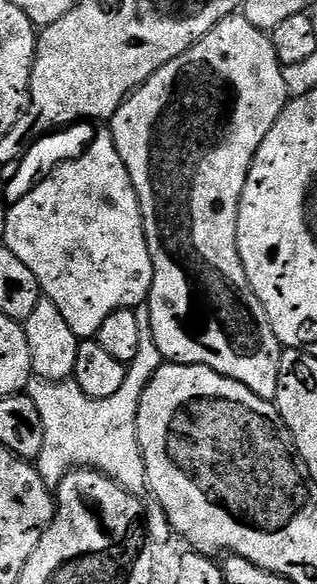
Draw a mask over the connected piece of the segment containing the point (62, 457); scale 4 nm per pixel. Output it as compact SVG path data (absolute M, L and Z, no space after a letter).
M140 303L133 309L137 325L141 331L138 346L138 358L128 365L126 382L114 398L95 400L77 386L75 380L42 380L33 378L28 381L26 394L38 406L42 414L42 454L34 462L42 478L49 486L59 486L67 472L75 468L95 468L118 482L128 492L143 493L148 487L146 462L136 433L138 406L150 378L160 369L162 357L154 342L150 326L150 306Z

